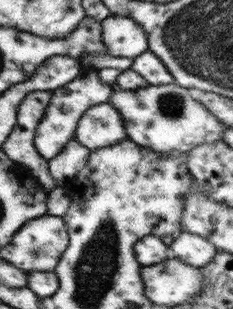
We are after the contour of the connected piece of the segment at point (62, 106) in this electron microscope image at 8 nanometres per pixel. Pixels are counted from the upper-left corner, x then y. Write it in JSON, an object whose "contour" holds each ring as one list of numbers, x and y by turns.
{"contour":[[88,71,84,73,84,77,80,75,60,87,60,89,52,91,50,105,48,105,48,109,46,109,42,121,40,121,36,129,33,141,36,151,47,160,54,159,54,156,58,155,63,147,66,147,72,139,75,139,78,121,80,121,86,109,90,109,90,107,98,105,98,103,109,101,110,95,114,93,112,85,102,82,96,71]]}

